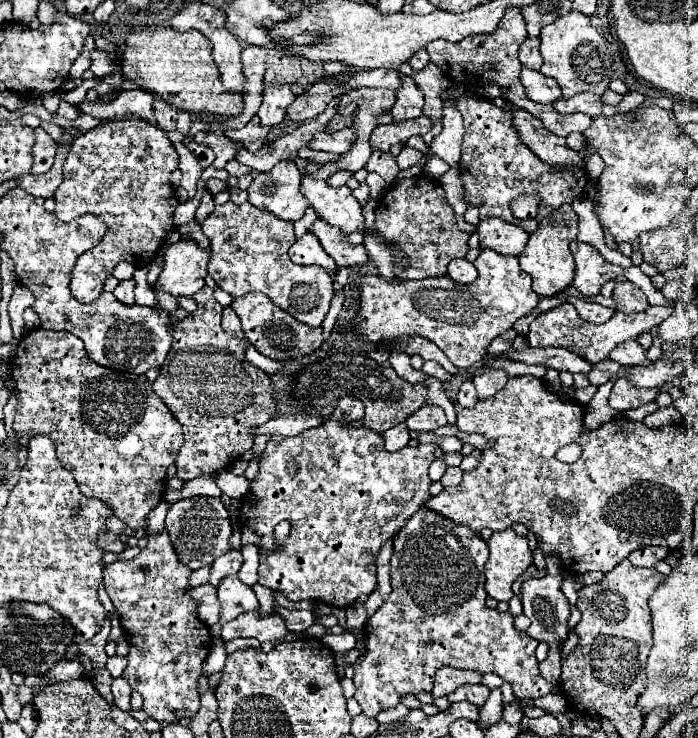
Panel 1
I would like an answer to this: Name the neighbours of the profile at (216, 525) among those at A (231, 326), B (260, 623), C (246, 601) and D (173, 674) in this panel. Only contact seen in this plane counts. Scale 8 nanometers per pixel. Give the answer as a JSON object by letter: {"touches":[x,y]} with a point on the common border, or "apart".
{"A":"apart","B":"apart","C":"apart","D":{"touches":[176,550]}}

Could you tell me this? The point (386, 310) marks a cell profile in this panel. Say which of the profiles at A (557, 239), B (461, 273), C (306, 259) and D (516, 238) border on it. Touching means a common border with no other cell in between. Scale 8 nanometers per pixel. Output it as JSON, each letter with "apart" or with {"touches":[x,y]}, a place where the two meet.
{"A":{"touches":[528,275]},"B":{"touches":[464,283]},"C":"apart","D":{"touches":[500,253]}}

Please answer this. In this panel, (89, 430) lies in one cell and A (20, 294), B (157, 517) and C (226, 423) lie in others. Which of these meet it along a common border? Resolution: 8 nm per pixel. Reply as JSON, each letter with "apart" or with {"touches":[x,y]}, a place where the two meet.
{"A":{"touches":[21,337]},"B":{"touches":[150,512]},"C":{"touches":[173,418]}}

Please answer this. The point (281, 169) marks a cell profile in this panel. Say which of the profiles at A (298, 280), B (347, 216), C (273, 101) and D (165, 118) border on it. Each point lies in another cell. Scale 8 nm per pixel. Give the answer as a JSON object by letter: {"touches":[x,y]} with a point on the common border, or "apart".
{"A":{"touches":[269,212]},"B":{"touches":[302,192]},"C":"apart","D":"apart"}

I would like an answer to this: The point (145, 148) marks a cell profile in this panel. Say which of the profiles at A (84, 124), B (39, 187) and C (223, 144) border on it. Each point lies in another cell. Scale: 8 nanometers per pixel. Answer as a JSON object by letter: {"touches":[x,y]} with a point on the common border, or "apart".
{"A":{"touches":[94,127]},"B":{"touches":[62,169]},"C":"apart"}

